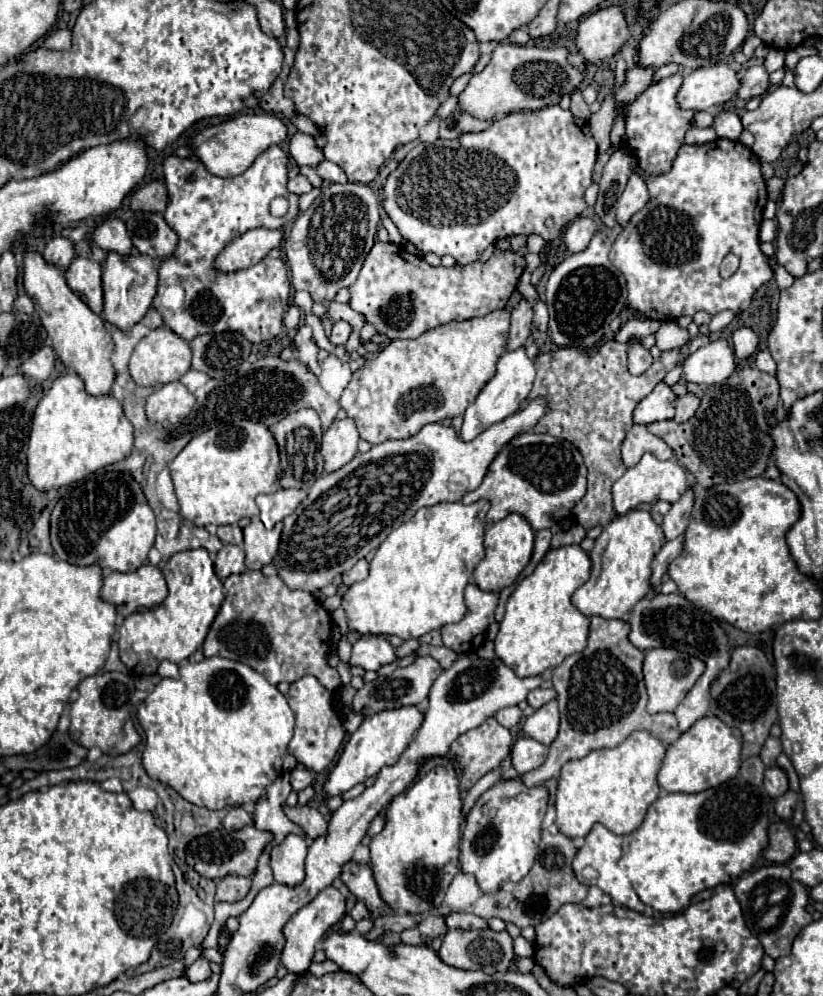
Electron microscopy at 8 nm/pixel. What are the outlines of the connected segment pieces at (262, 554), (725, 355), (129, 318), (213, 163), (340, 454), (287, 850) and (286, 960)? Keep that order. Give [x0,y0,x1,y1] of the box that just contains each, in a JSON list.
[[243,516,283,570],[683,338,735,386],[103,252,159,332],[191,114,287,178],[321,418,359,474],[271,834,307,886],[281,886,345,974]]

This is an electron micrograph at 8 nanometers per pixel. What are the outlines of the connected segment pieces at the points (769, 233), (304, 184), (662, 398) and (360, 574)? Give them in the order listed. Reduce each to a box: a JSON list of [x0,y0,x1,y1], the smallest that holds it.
[[759,220,777,242],[287,174,313,196],[633,382,677,424],[343,558,369,586]]

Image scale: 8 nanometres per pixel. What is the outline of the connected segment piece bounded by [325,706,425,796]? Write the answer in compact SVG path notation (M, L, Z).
M401 706L399 710L381 710L379 714L365 716L365 720L357 728L357 732L353 732L349 742L345 744L345 750L343 750L337 766L329 774L329 778L325 782L325 792L329 796L343 794L349 788L353 788L355 784L361 784L367 778L377 776L383 766L397 762L399 754L407 748L407 744L413 740L415 732L423 724L423 716L425 716L423 710L419 710L417 706Z

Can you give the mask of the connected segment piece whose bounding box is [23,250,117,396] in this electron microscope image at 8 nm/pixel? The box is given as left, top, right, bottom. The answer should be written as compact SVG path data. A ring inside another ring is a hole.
M27 250L23 260L23 286L31 300L35 302L35 310L41 318L43 328L53 340L53 350L59 360L67 366L69 372L75 372L83 378L85 390L91 396L111 394L111 386L117 378L117 370L111 362L111 354L115 350L113 336L105 328L105 322L99 314L95 314L79 296L71 292L65 282L65 274L55 266L47 264L39 252Z

